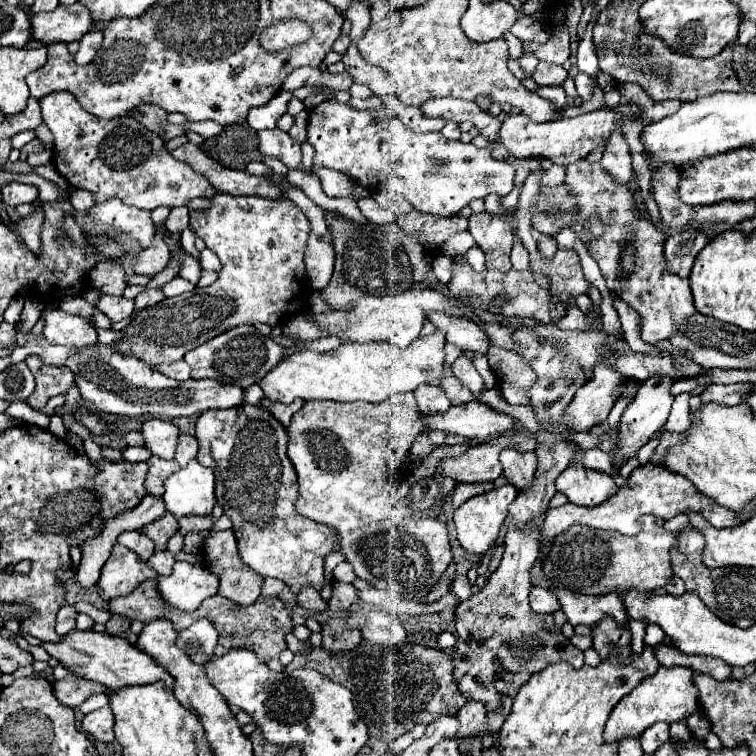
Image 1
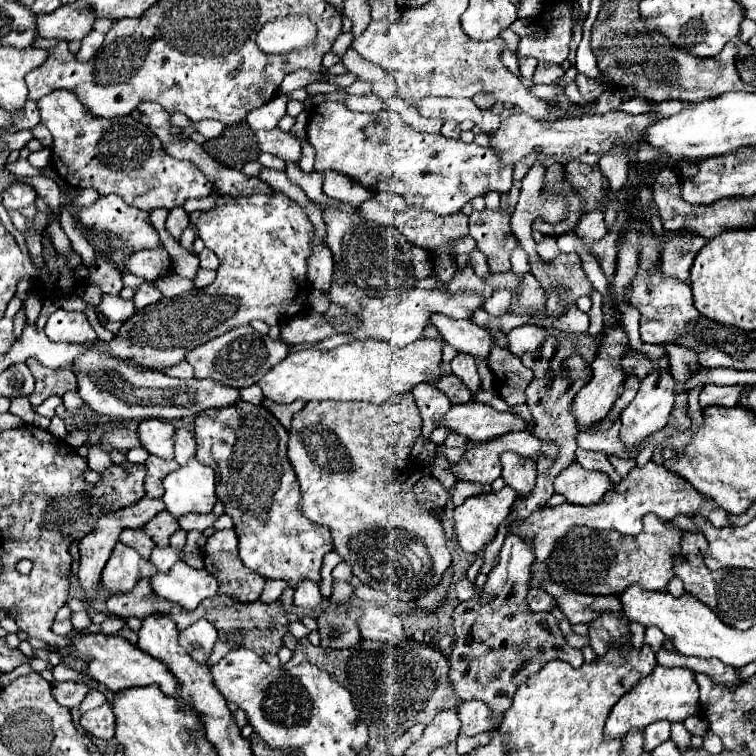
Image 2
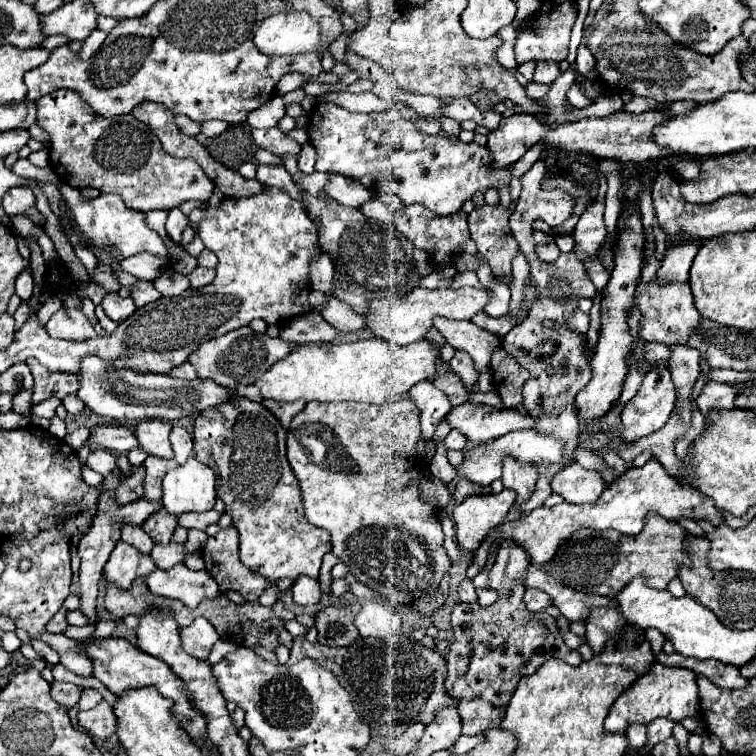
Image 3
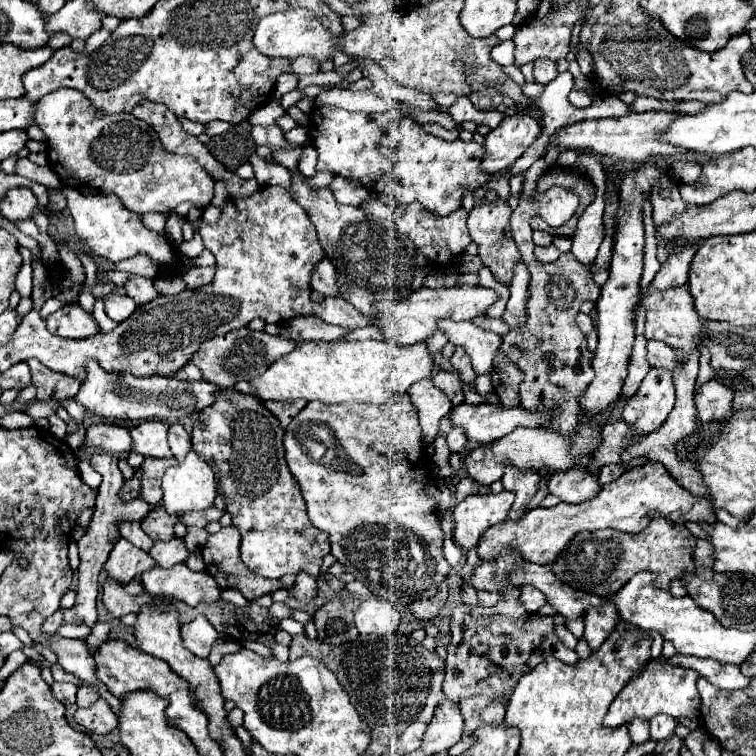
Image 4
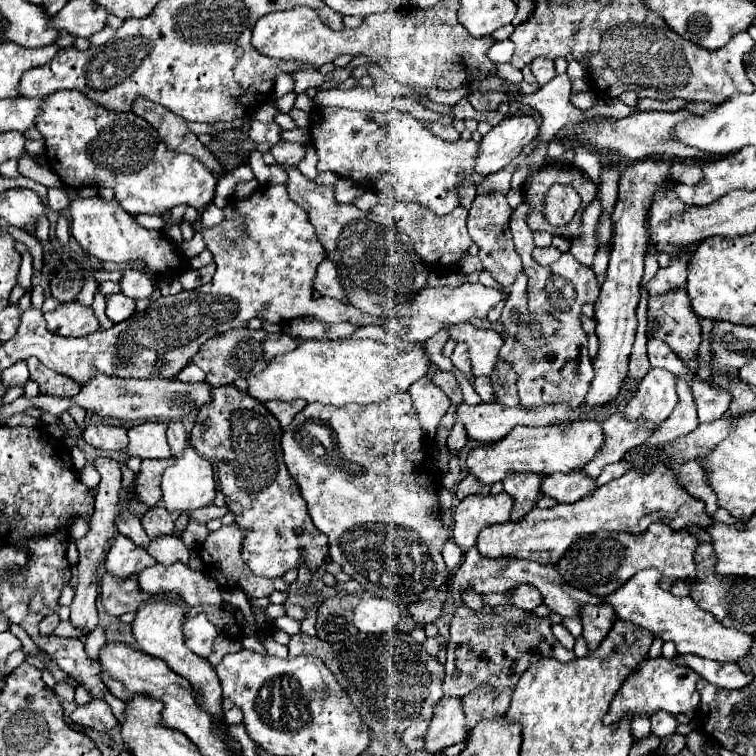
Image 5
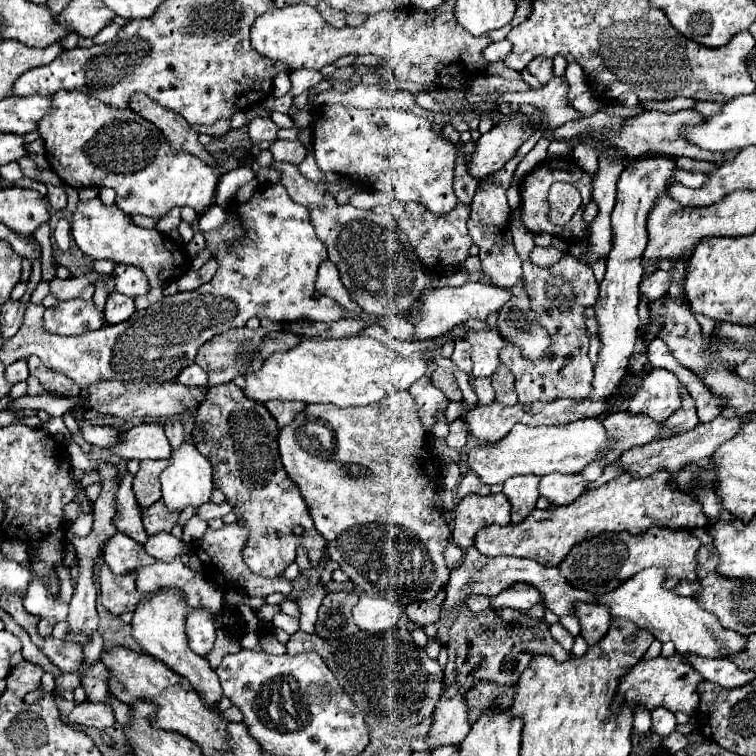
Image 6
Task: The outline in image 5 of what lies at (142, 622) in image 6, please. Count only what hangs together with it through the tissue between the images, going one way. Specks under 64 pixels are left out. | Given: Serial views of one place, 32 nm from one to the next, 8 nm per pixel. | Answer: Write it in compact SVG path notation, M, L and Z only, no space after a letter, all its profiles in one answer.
M152 596L148 602L144 602L138 612L136 612L136 620L132 624L132 632L134 638L140 646L142 652L152 654L154 658L164 660L176 674L184 676L192 690L196 692L196 696L200 696L200 704L204 706L206 712L212 714L212 720L216 726L220 726L224 722L224 710L222 710L222 688L218 682L218 676L214 672L214 668L210 666L208 660L196 656L192 650L186 648L184 644L184 636L182 636L182 624L184 624L184 612L182 612L182 604L178 598L174 596Z

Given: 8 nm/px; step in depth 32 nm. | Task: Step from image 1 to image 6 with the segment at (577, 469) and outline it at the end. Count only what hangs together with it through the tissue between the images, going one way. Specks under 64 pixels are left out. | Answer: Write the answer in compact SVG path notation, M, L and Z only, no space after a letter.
M548 474L540 480L540 496L552 500L554 504L572 504L576 498L586 494L590 490L590 482L582 478L582 474L576 476L564 476L564 474Z

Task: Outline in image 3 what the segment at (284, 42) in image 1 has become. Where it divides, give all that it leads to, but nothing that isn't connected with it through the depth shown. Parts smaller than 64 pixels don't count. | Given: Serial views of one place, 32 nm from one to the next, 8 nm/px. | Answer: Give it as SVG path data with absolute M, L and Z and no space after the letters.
M288 12L266 18L254 36L254 44L260 52L268 56L284 56L296 52L328 52L320 46L318 24L306 12Z

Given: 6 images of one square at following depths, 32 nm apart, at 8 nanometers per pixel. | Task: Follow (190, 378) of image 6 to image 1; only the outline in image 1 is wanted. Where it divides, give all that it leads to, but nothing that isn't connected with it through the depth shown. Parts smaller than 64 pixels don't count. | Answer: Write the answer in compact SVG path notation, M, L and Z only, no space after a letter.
M178 360L178 362L172 362L172 364L160 364L156 366L156 370L168 378L174 378L174 380L188 380L190 378L190 368L184 360Z

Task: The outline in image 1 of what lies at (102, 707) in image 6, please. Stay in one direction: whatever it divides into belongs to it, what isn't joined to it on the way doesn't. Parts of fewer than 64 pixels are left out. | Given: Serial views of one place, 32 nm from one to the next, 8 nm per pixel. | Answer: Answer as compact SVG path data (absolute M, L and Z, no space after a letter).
M108 706L86 714L84 720L82 720L84 732L90 734L92 738L100 740L100 742L106 742L106 744L110 744L114 740L112 726L114 726L114 716L112 716L112 712L110 712Z

